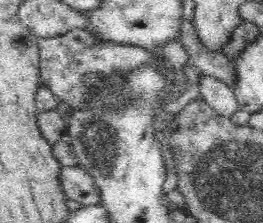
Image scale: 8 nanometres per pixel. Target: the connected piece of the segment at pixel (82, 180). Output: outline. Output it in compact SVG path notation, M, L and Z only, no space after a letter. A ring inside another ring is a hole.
M78 165L62 167L60 175L58 175L58 183L60 183L62 191L66 193L66 199L76 201L82 207L92 207L100 199L98 189L94 187L94 181Z

